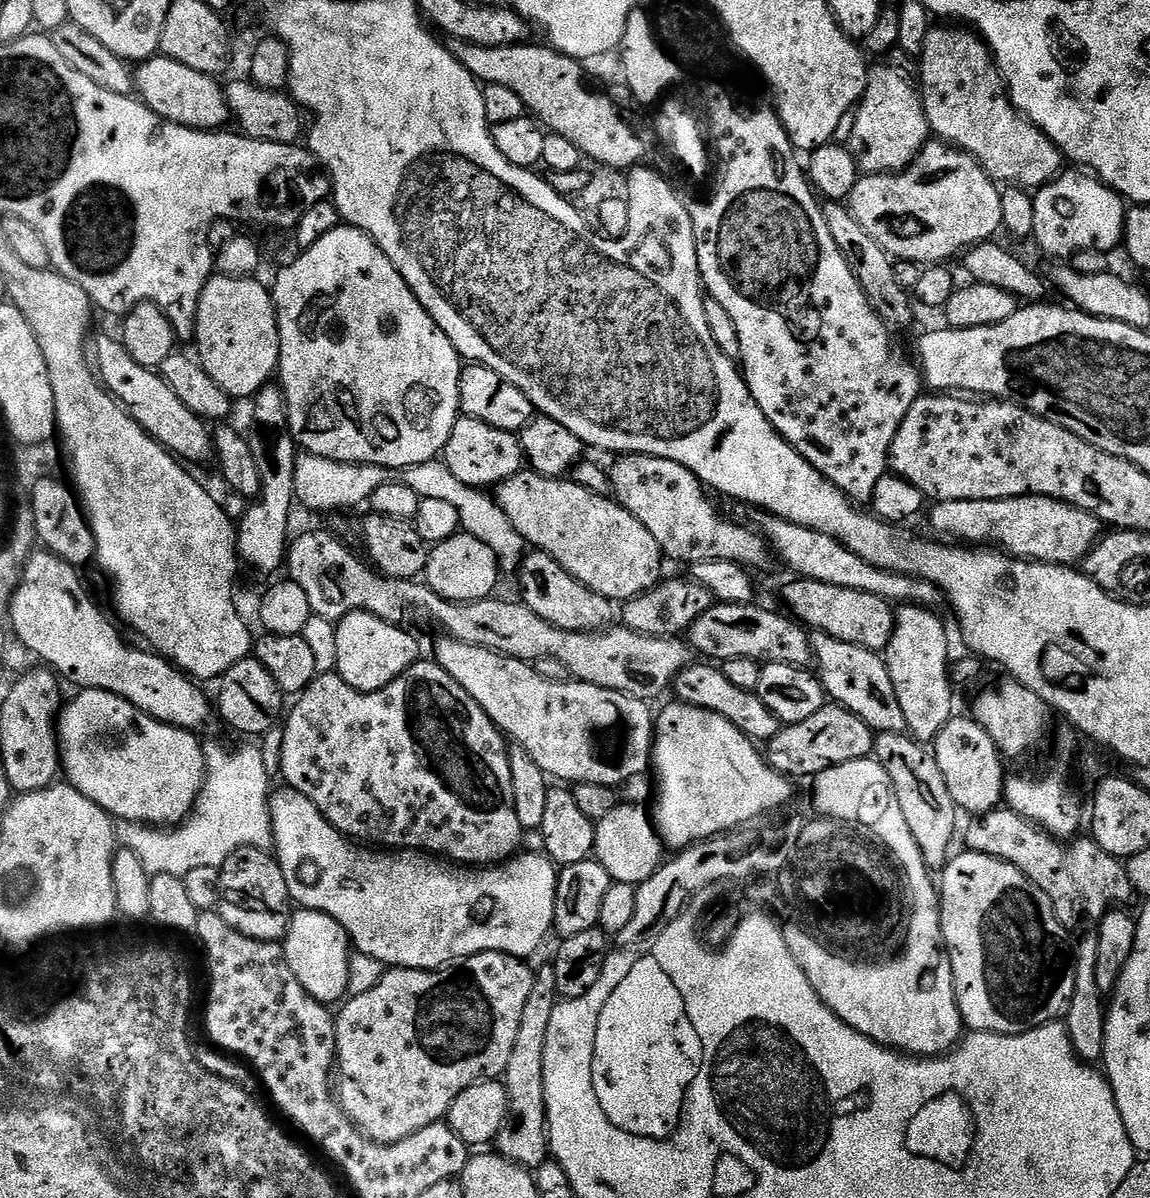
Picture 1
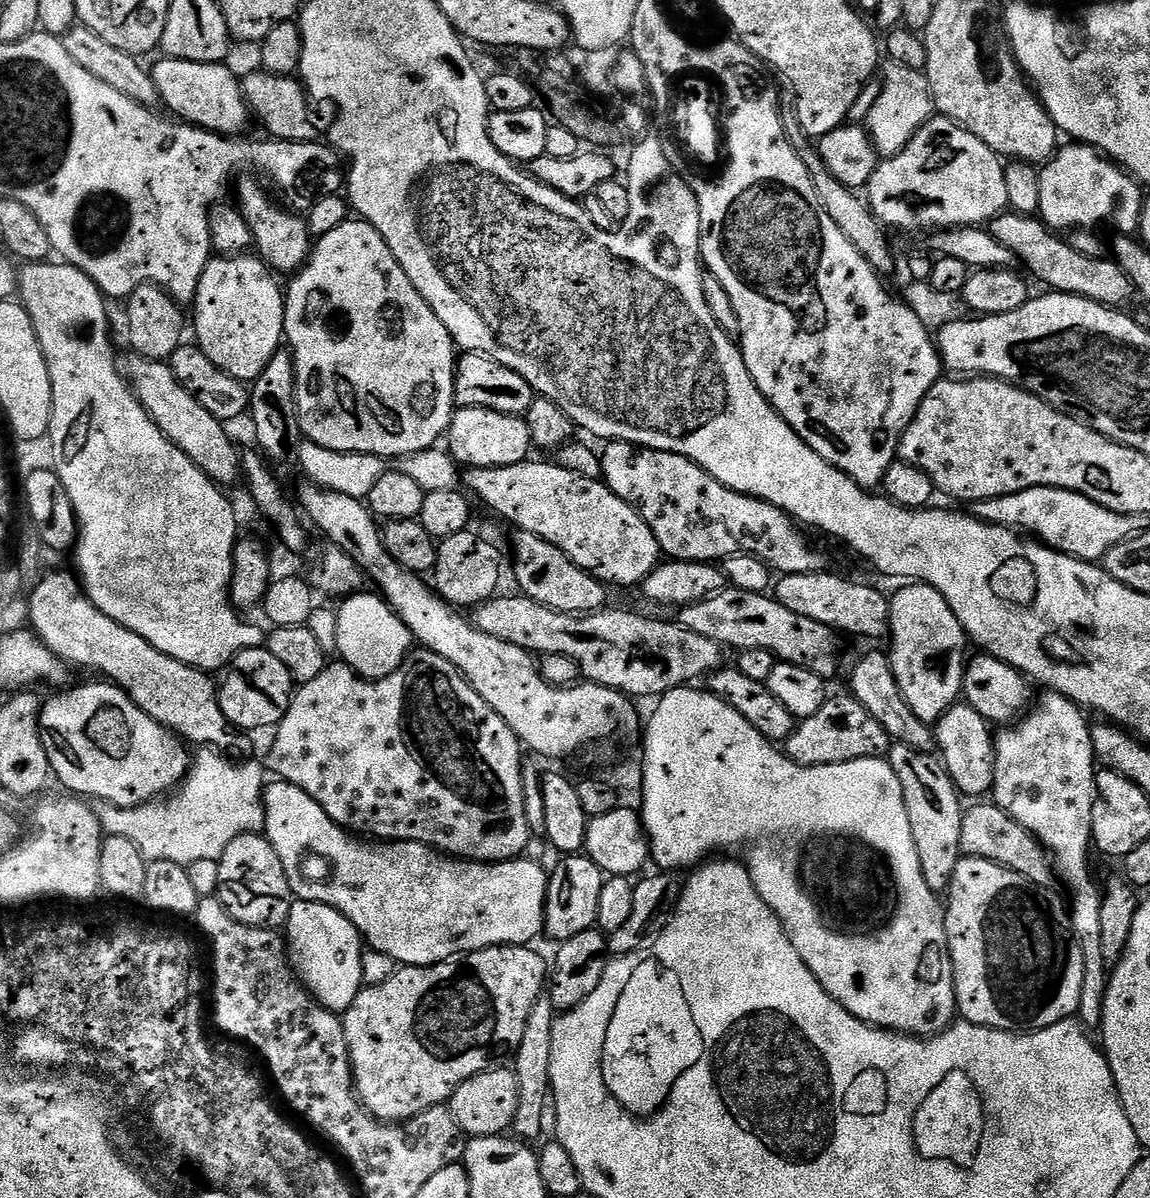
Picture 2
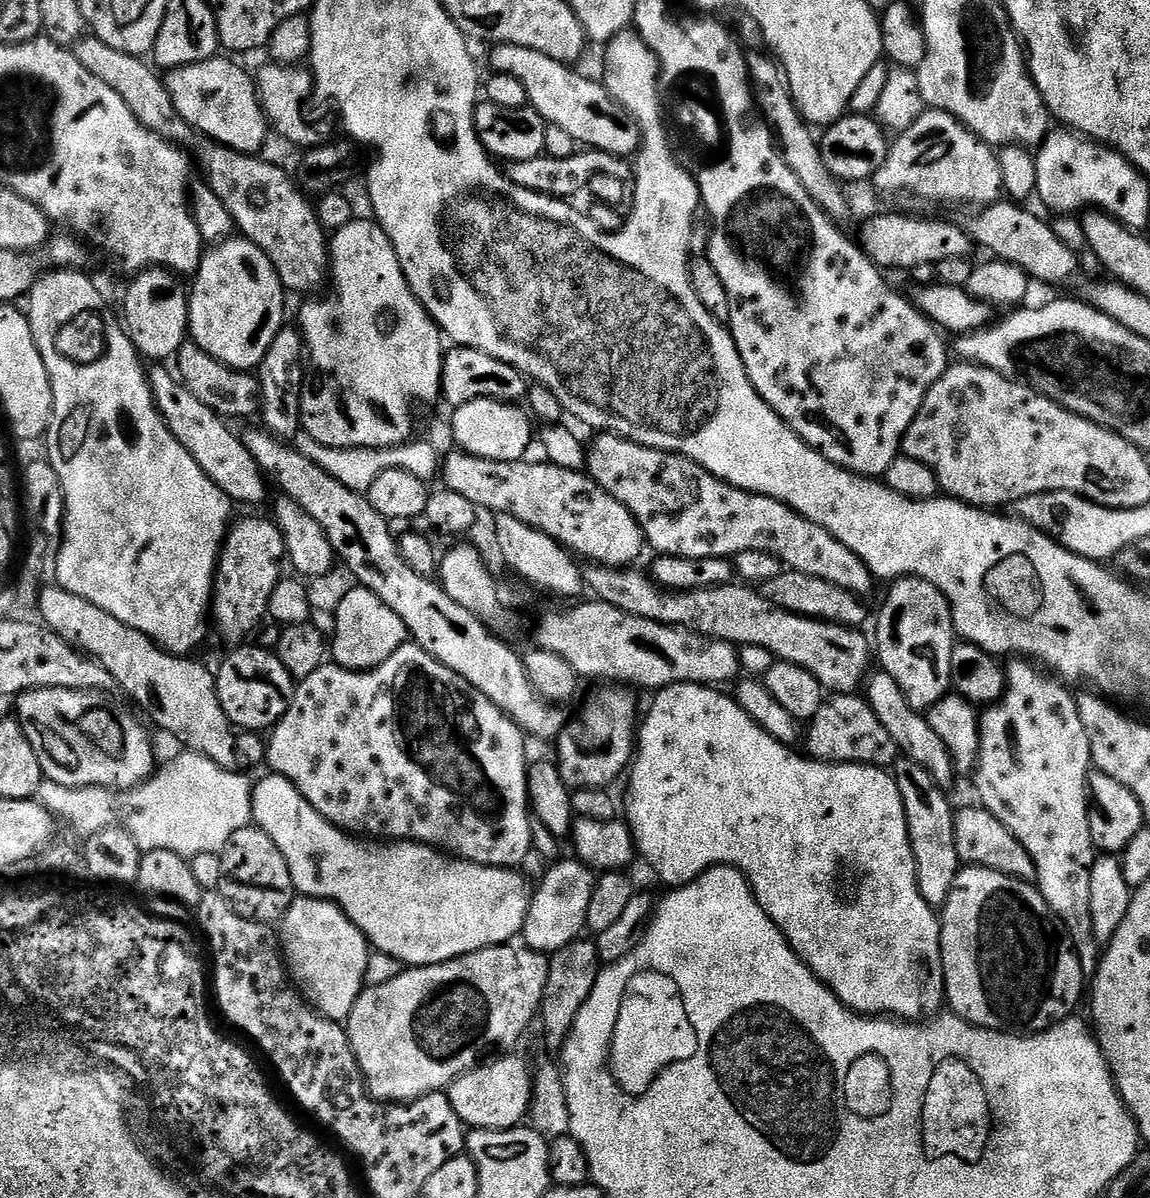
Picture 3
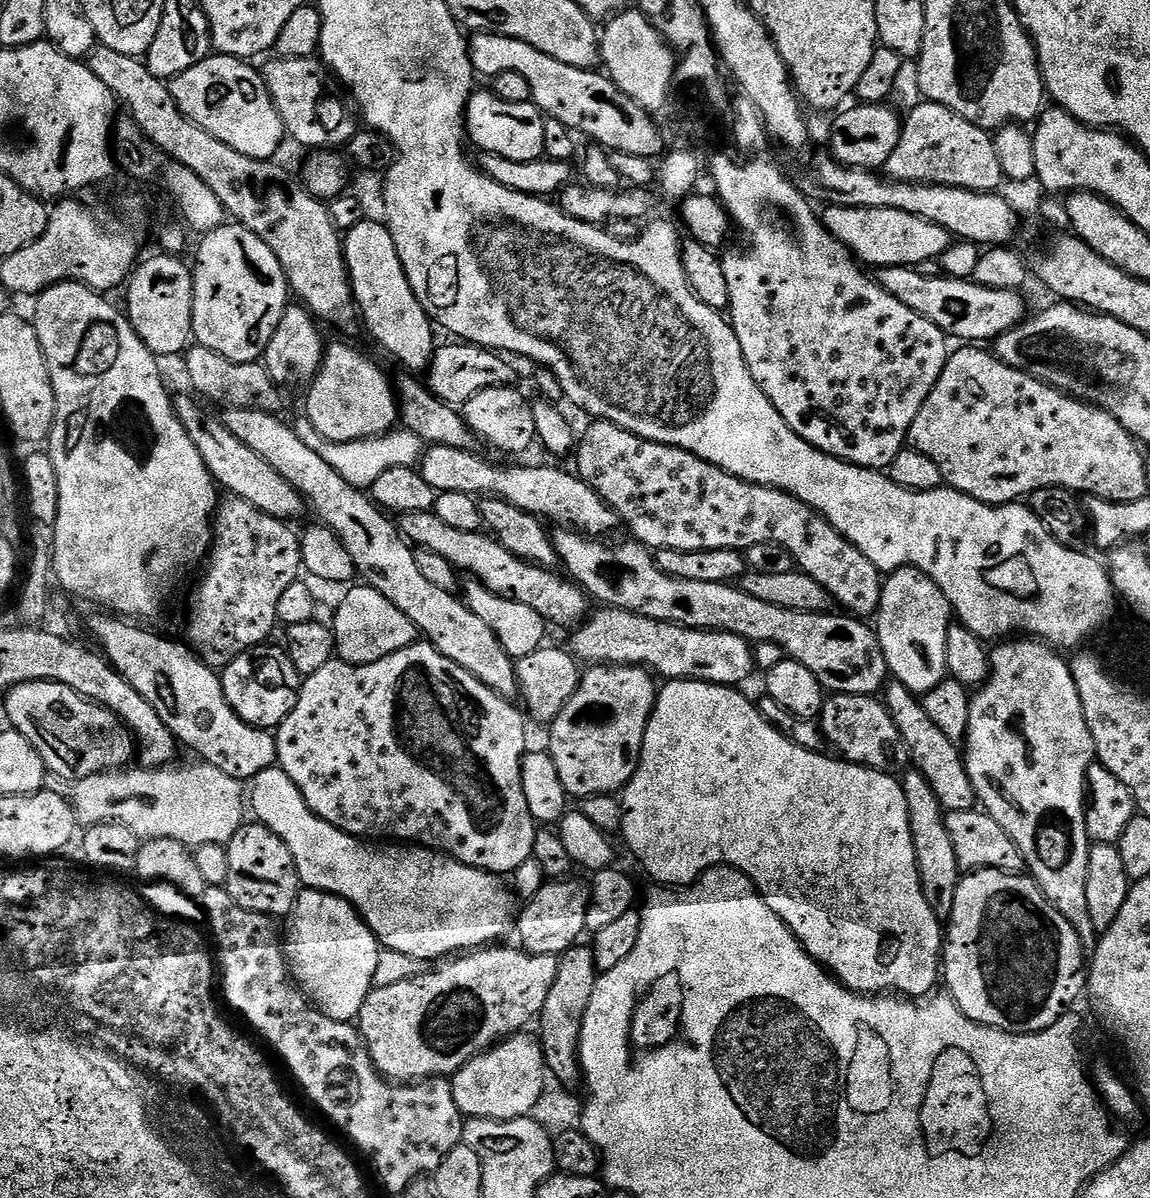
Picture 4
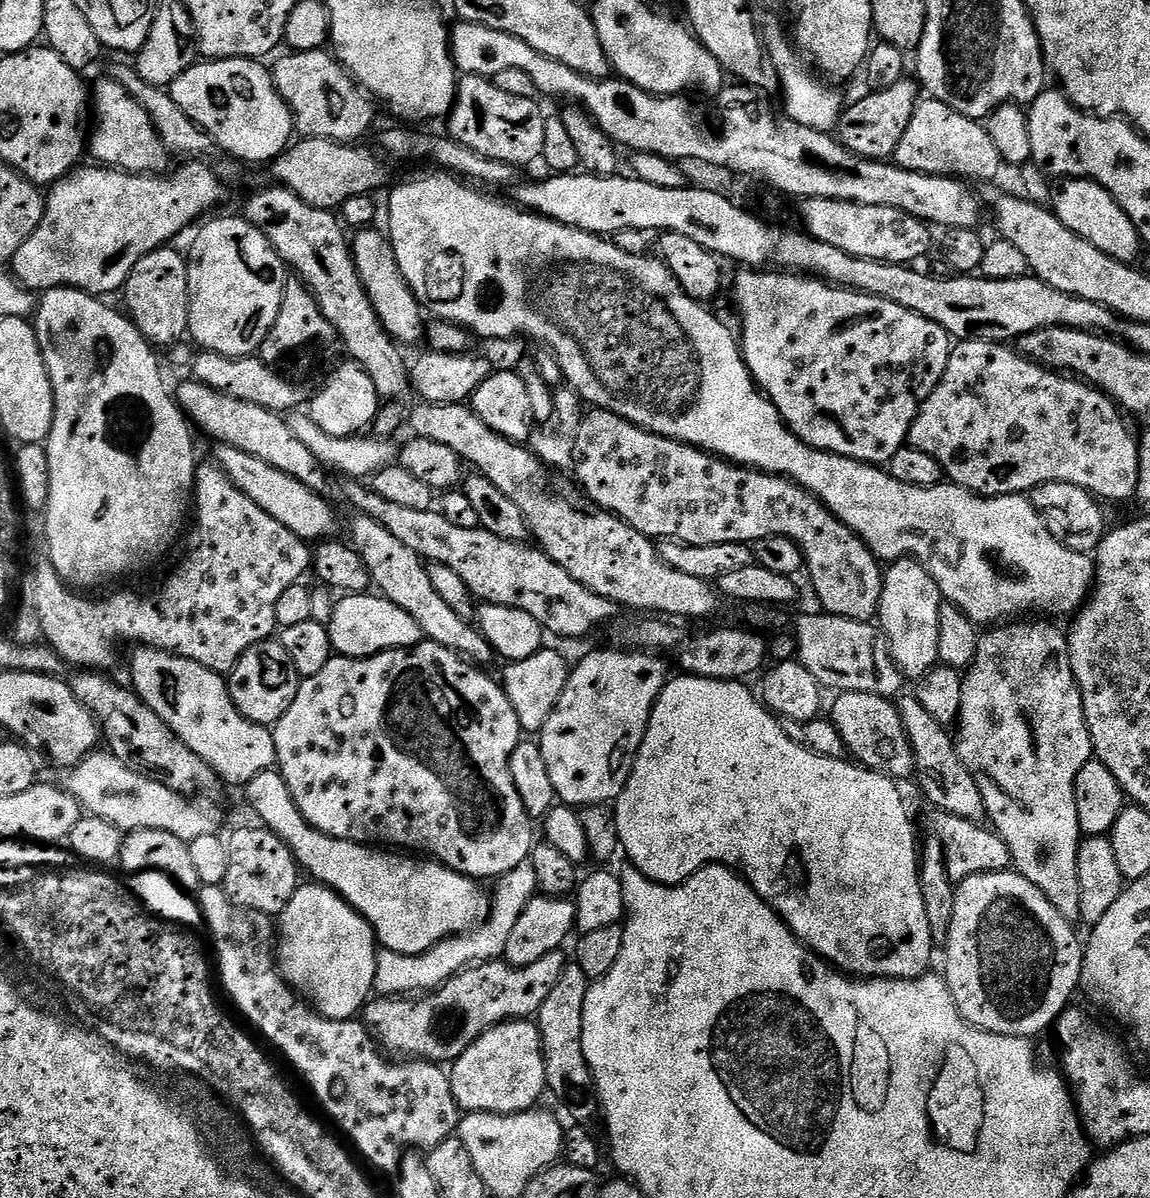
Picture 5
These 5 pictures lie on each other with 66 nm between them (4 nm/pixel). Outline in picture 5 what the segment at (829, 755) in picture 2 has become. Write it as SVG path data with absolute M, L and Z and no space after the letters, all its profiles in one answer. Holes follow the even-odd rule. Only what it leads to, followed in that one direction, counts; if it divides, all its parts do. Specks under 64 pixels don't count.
M841 692L835 698L830 719L838 734L842 734L842 742L851 759L897 782L911 781L916 774L916 759L899 707L889 697L865 692Z

